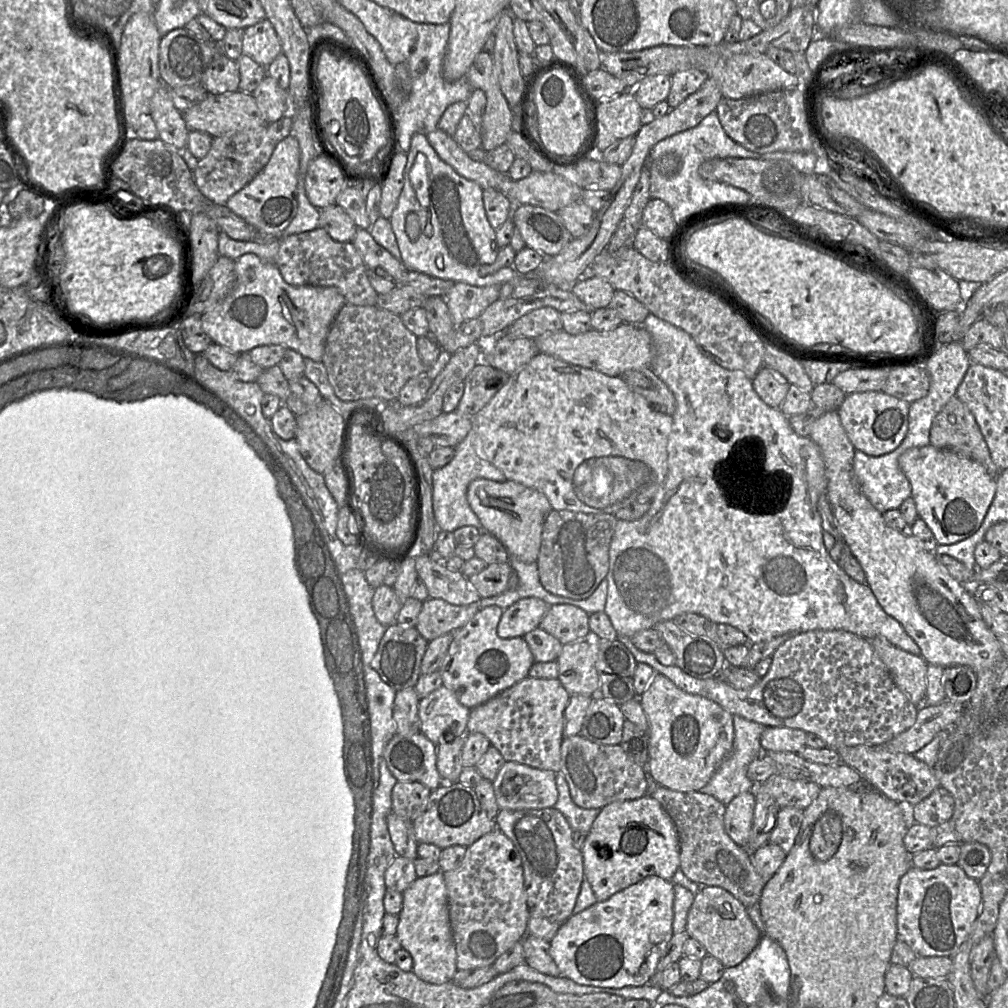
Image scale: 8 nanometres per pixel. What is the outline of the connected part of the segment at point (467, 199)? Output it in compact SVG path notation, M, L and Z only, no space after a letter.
M415 133L412 136L410 149L407 152L404 186L397 205L389 218L402 263L409 270L445 280L452 280L453 282L464 282L477 287L510 283L513 286L510 297L513 298L523 298L536 293L545 285L537 278L525 278L514 267L503 267L496 273L487 276L479 274L482 266L494 263L500 249L496 241L495 229L488 222L482 195L483 188L480 185L459 175L439 157L429 143L425 133Z

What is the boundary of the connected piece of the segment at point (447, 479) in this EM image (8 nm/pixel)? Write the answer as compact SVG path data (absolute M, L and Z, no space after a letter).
M473 426L467 436L455 447L454 458L445 466L433 471L433 513L439 530L453 532L463 526L474 526L482 530L481 522L467 500L467 488L473 480L478 478L497 482L507 480L505 475L481 454L480 438Z

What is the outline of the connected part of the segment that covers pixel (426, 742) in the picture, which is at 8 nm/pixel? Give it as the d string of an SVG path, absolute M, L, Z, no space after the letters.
M396 733L384 750L384 758L398 781L420 782L435 790L443 784L437 766L437 745L423 733Z

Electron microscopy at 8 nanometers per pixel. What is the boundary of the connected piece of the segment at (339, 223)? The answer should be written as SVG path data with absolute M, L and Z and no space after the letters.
M337 204L319 209L319 226L337 241L351 242L357 226L351 217Z

